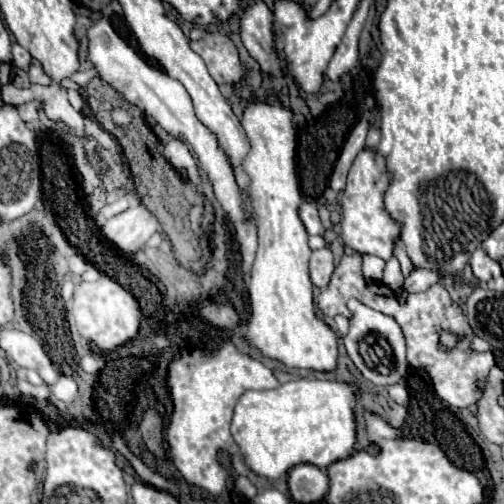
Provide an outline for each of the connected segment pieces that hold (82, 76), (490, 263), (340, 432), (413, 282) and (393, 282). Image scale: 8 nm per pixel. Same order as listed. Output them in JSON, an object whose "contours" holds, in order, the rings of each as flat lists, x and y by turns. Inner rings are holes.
{"contours":[[[94,68,89,69,86,72,77,72,70,79,64,80,61,82,61,85,65,88,67,88,67,84,70,83,76,83,79,85,86,86,93,77,97,77,98,73,95,71]],[[481,247,475,249,473,257,471,257,471,267,473,267,473,275,479,279,479,281,489,281,493,279,495,275,501,275,501,265,499,261,491,259]],[[299,370,299,379,287,381,271,391,247,391,235,405,231,433,239,445,245,463,261,477,277,479,285,475,291,467,301,463,311,463,319,469,327,469,331,463,347,459,357,443,357,421,355,421,355,399,361,395,357,383,316,379,310,370]],[[415,269,409,273,407,277,407,289,409,293,419,293,419,291,427,291,431,285,435,285,439,281,439,275,427,269]],[[391,257,385,263,385,275,383,275,383,283,389,285,393,291,399,291,403,287,403,273,399,267,399,261,395,257]]]}

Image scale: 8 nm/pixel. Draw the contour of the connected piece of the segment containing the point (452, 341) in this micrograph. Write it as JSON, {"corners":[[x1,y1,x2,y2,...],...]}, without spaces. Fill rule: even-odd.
{"corners":[[439,331,439,347,443,351,453,351,459,343,459,335,451,333,451,331]]}

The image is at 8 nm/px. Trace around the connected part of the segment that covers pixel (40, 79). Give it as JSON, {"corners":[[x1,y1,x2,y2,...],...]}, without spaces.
{"corners":[[36,61,32,62,28,74,31,82,37,82,38,84,42,85,49,85,51,82,50,78]]}

